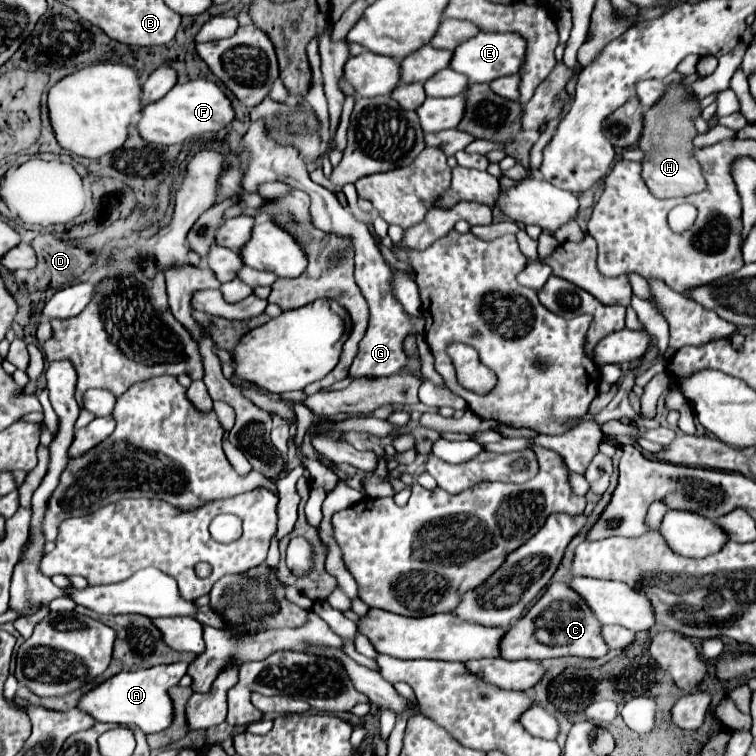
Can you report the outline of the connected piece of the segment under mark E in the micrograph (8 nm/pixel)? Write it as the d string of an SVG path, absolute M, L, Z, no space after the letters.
M478 33L456 47L450 67L470 77L472 83L490 83L492 79L518 73L520 65L524 63L524 53L526 41L520 37L520 33Z

